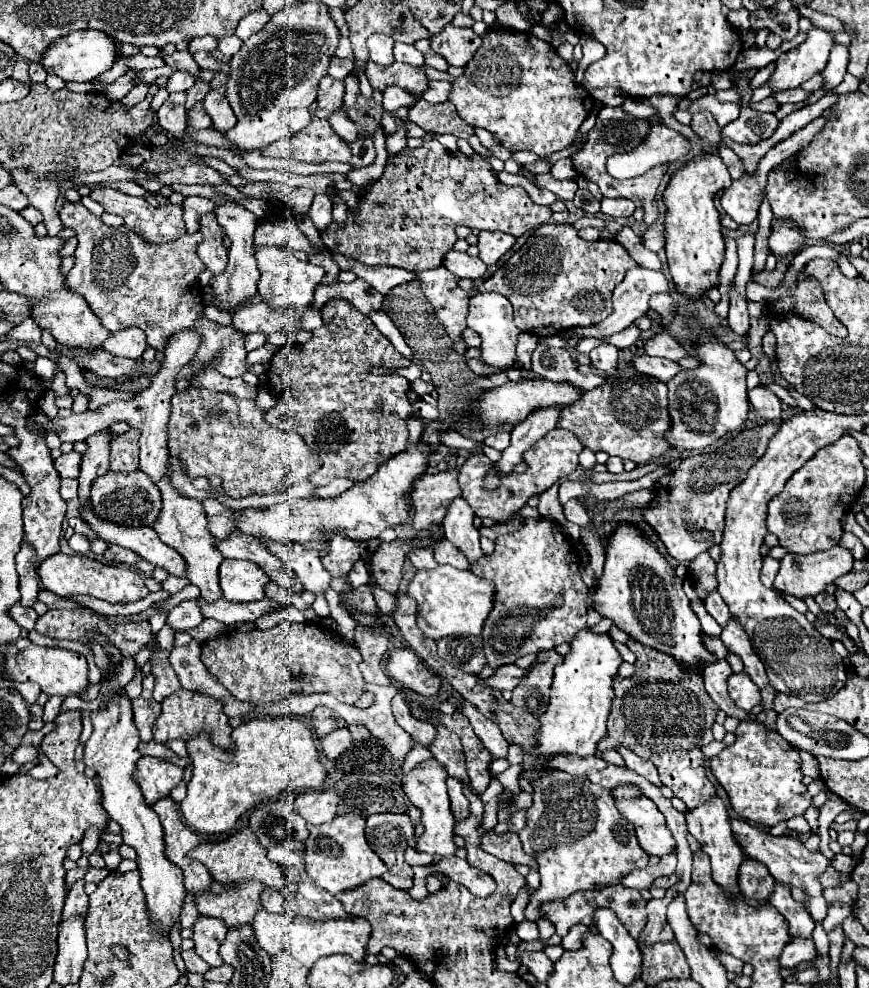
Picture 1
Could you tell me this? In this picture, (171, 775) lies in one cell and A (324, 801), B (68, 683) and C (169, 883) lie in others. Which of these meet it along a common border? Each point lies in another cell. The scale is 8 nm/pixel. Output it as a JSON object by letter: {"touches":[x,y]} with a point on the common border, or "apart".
{"A":"apart","B":"apart","C":{"touches":[139,784]}}

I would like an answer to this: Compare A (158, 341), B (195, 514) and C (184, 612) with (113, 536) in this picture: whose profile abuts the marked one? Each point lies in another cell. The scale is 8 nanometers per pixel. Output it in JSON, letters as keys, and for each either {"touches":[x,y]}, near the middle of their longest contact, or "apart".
{"A":"apart","B":{"touches":[172,548]},"C":"apart"}

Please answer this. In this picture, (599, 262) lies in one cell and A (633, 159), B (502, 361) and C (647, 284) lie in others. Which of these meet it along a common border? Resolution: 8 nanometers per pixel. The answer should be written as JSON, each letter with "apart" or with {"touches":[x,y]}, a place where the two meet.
{"A":"apart","B":{"touches":[509,303]},"C":{"touches":[611,303]}}

